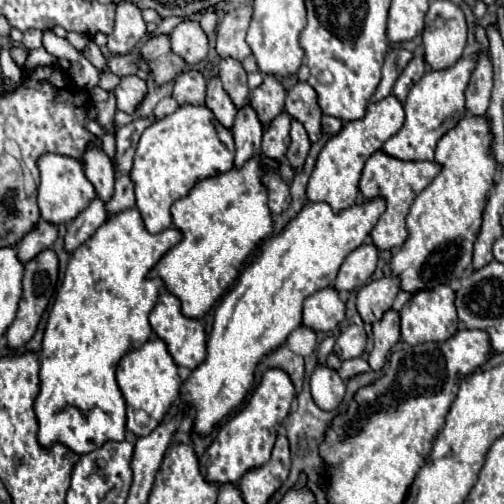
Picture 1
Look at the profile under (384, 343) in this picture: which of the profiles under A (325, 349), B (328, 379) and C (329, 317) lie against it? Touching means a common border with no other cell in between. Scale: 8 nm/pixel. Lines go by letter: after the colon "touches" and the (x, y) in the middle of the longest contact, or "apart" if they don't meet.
A: apart
B: apart
C: apart

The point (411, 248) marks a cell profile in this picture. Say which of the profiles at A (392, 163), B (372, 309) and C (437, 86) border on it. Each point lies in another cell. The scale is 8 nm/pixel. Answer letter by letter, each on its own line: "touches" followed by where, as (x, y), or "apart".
A: touches (413, 202)
B: touches (396, 278)
C: touches (446, 133)

